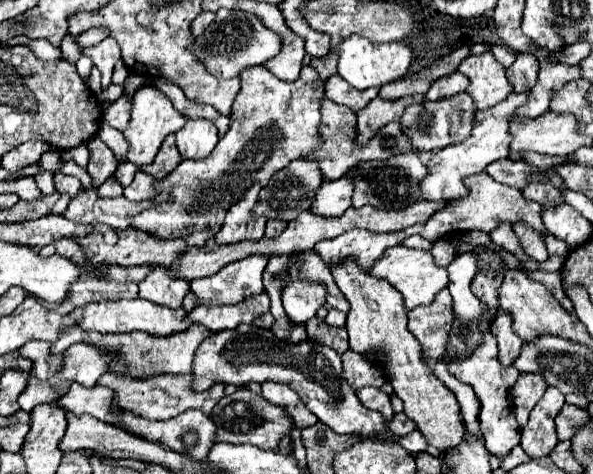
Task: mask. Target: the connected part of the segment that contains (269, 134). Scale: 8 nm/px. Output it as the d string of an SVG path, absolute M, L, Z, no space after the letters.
M264 65L248 67L240 75L242 87L230 115L230 131L218 141L216 149L196 161L184 159L170 177L154 183L158 191L150 201L154 207L130 217L130 227L154 237L182 237L188 245L204 245L222 227L230 205L258 181L266 187L270 177L284 169L294 157L306 155L320 145L320 101L322 81L312 65L304 65L296 81L276 79Z

